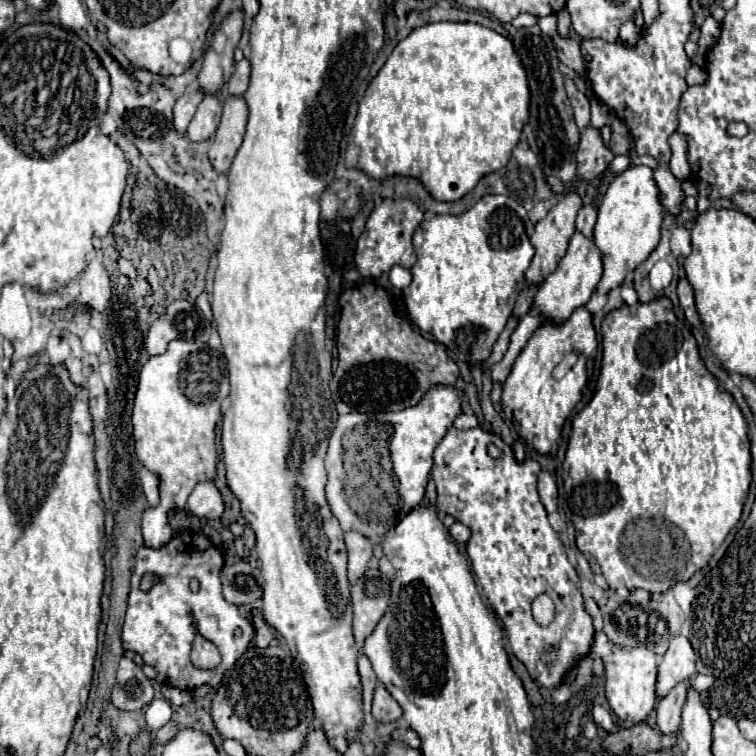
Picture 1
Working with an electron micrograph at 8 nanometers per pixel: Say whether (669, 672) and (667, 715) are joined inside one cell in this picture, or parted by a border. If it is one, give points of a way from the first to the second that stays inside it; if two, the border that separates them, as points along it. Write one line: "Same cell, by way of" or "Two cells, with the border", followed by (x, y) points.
Two cells, with the border (658, 699), (665, 697), (676, 685), (678, 685), (678, 683), (681, 683), (686, 679), (692, 679)

